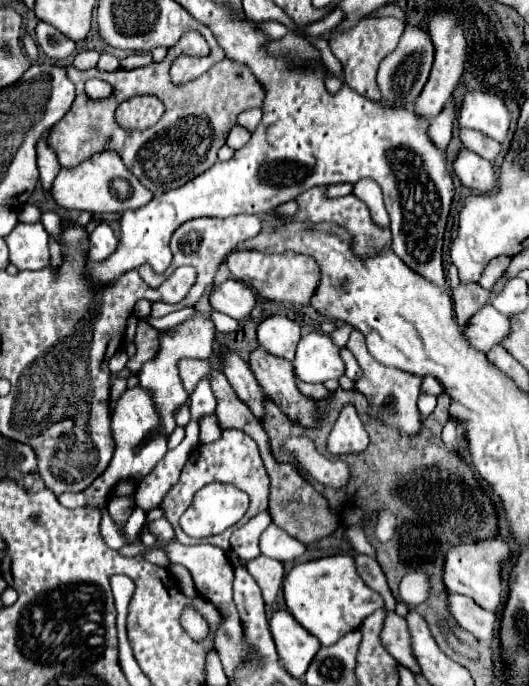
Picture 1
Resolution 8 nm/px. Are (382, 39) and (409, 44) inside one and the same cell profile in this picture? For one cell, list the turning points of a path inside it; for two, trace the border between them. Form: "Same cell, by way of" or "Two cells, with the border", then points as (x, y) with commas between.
Two cells, with the border (384, 95), (381, 94), (377, 82), (377, 74), (382, 61), (391, 52), (394, 52), (395, 48), (398, 48), (399, 40), (405, 31), (406, 25)

